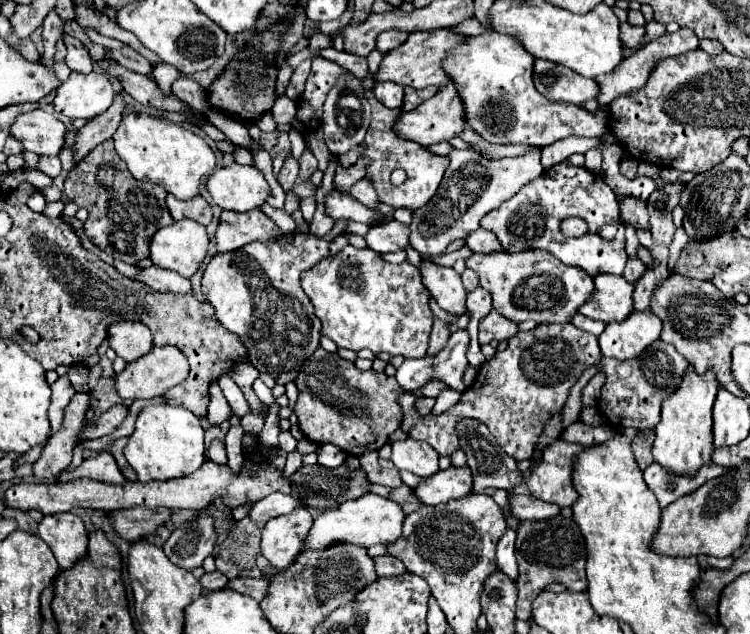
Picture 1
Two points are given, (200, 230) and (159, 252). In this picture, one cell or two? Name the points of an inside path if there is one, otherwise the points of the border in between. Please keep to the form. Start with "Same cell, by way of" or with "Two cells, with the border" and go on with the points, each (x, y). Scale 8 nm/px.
Same cell, by way of (160, 252)

